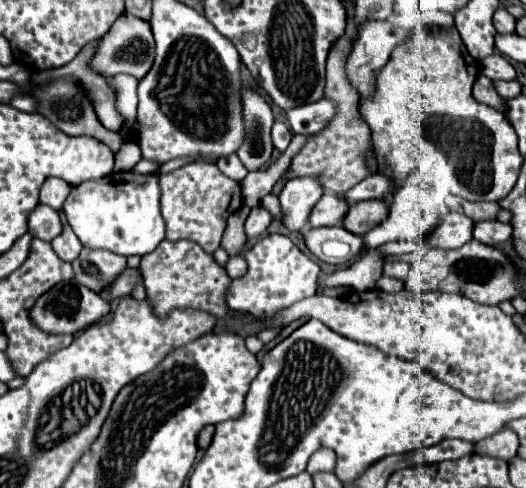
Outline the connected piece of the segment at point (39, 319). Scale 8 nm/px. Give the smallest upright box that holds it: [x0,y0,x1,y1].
[30,280,110,334]

